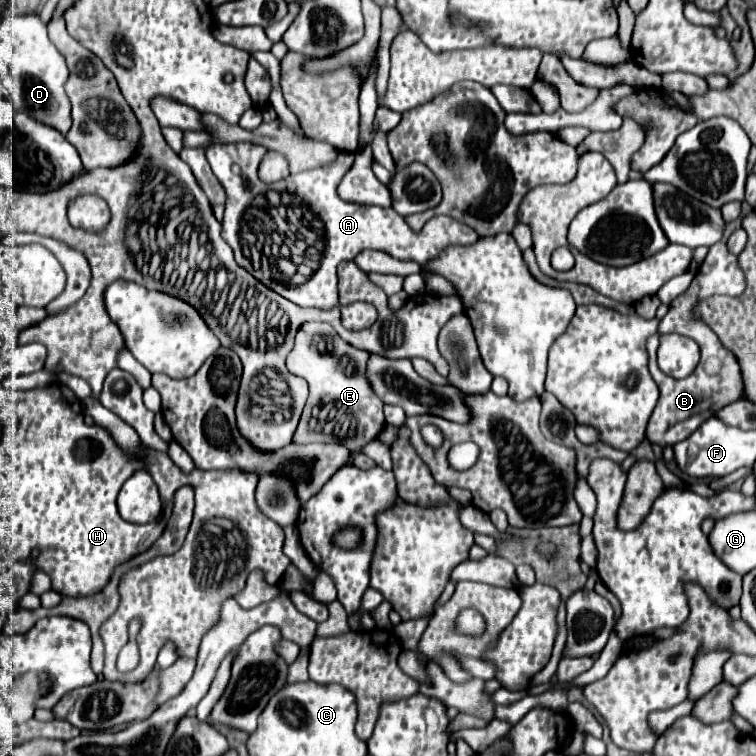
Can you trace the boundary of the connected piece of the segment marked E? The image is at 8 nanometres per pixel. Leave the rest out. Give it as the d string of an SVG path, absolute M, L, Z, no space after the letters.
M307 322L299 328L295 348L287 356L289 372L309 382L309 400L295 432L295 442L343 442L355 454L355 466L365 470L373 468L375 462L361 454L361 450L385 426L383 400L367 384L367 358L369 352L353 348L333 334L327 324L319 322Z

